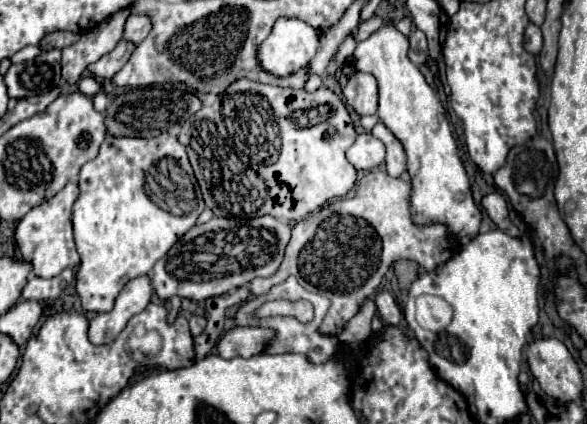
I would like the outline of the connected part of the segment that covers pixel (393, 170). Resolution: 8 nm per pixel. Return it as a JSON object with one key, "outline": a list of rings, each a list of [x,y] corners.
{"outline":[[[379,121],[375,127],[373,127],[373,137],[381,139],[383,145],[387,147],[387,159],[385,159],[385,165],[387,165],[387,173],[391,177],[401,177],[407,169],[407,157],[405,157],[405,151],[403,151],[403,145],[397,141],[397,137]]]}

